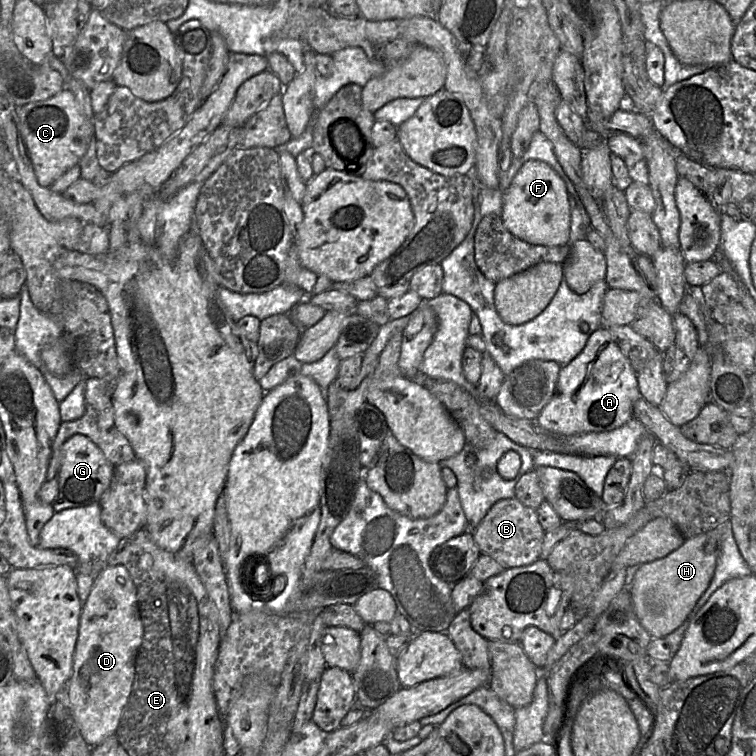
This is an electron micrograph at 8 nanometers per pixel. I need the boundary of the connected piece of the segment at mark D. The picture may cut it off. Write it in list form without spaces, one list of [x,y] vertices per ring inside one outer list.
[[[122,565],[106,566],[95,578],[80,615],[71,677],[67,683],[70,715],[93,748],[115,735],[135,677],[135,657],[143,638],[136,587]]]

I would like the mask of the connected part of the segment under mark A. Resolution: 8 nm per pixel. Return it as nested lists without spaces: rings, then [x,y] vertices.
[[[602,325],[589,336],[581,352],[561,366],[555,392],[535,425],[543,432],[560,436],[610,431],[634,416],[633,405],[640,396],[636,372]]]

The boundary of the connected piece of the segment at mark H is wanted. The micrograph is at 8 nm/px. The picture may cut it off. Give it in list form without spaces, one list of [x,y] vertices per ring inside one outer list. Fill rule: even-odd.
[[[717,527],[686,538],[679,548],[667,556],[641,564],[630,585],[625,586],[630,592],[633,610],[638,621],[652,638],[664,638],[677,629],[686,620],[698,598],[709,586],[720,549],[720,530],[716,529]]]

